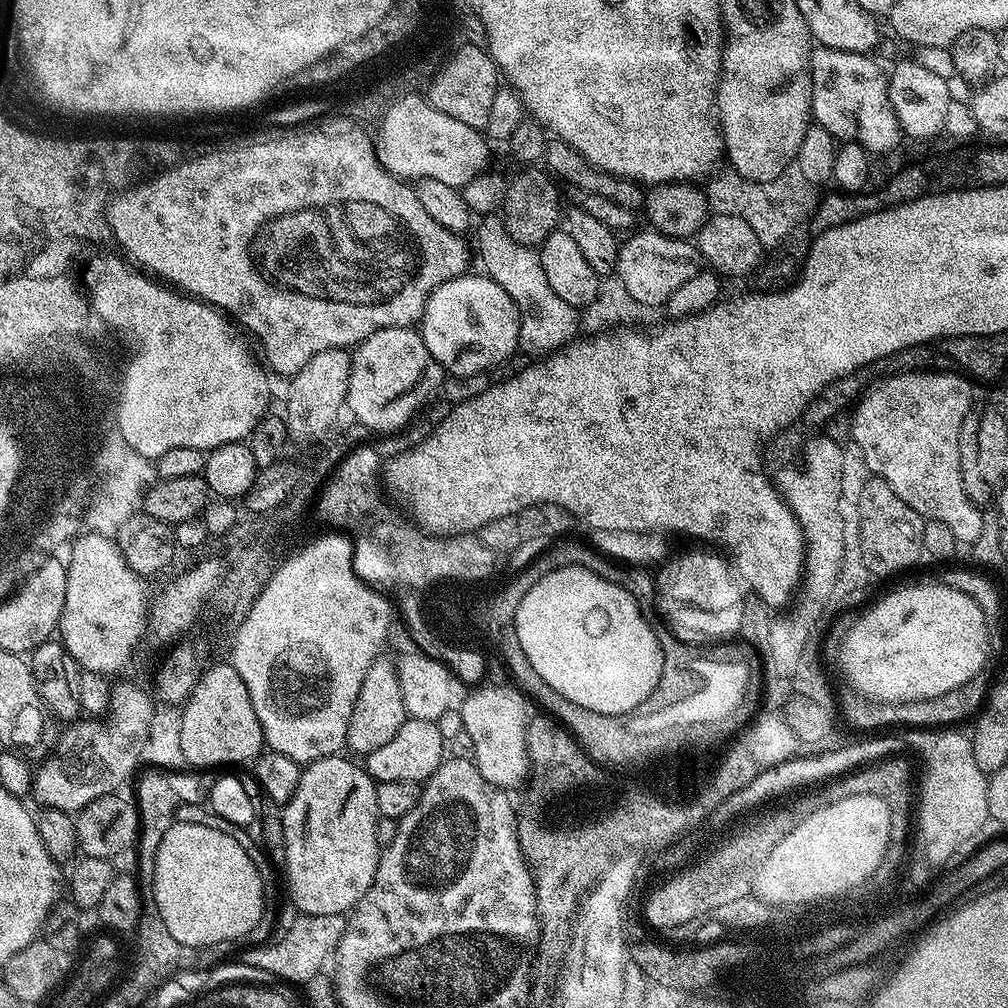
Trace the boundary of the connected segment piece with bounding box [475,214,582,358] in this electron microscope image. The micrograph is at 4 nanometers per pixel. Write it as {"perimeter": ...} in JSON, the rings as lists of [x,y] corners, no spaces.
{"perimeter":[[[499,215],[483,217],[476,232],[476,248],[480,251],[480,260],[484,263],[483,271],[489,280],[498,282],[520,311],[520,348],[538,358],[541,352],[556,347],[568,339],[574,338],[581,331],[581,313],[570,302],[562,302],[554,290],[550,290],[550,281],[546,279],[546,270],[542,270],[539,251],[519,244],[506,230]]]}

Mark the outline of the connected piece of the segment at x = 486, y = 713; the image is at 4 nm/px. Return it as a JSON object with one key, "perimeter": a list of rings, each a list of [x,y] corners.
{"perimeter":[[[496,684],[493,688],[476,686],[459,705],[464,723],[464,731],[471,735],[474,742],[476,769],[496,788],[518,786],[529,779],[528,768],[528,722],[530,700],[523,691],[507,688],[504,684]]]}

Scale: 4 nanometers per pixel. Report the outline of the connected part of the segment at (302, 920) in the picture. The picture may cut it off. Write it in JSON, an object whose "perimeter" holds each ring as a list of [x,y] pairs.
{"perimeter":[[[300,914],[295,918],[297,920],[277,940],[272,938],[263,944],[245,947],[245,952],[238,956],[239,963],[266,970],[269,978],[277,976],[297,986],[305,985],[308,979],[325,971],[326,965],[335,957],[338,942],[342,942],[342,934],[348,925],[345,914]]]}

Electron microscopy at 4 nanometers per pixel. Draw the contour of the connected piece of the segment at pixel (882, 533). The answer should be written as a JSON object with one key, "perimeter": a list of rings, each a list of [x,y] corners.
{"perimeter":[[[868,478],[862,486],[861,498],[858,499],[858,523],[861,527],[862,558],[866,566],[874,570],[879,578],[892,576],[895,572],[904,572],[915,566],[924,556],[922,530],[924,517],[913,508],[906,506],[885,480]]]}

